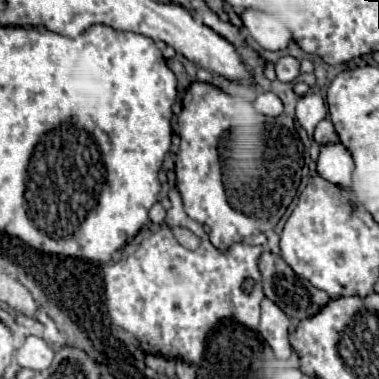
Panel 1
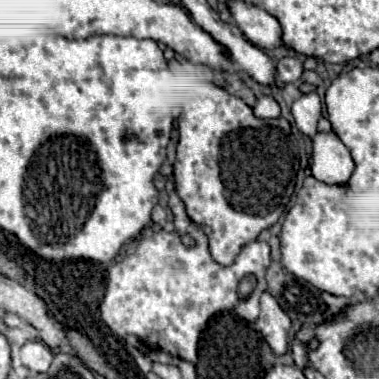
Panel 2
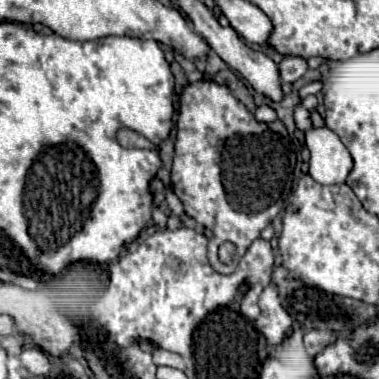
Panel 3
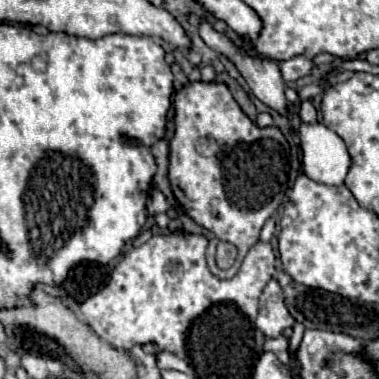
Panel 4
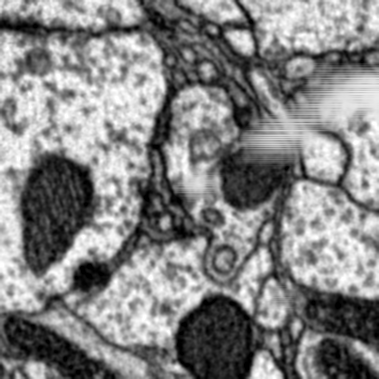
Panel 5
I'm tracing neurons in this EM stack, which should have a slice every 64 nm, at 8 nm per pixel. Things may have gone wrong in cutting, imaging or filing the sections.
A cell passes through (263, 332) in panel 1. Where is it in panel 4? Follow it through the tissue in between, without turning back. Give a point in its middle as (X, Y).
(272, 318)

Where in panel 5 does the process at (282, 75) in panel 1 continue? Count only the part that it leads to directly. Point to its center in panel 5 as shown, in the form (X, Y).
(301, 67)

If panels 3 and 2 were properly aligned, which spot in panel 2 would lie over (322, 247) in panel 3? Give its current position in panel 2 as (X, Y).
(322, 247)

